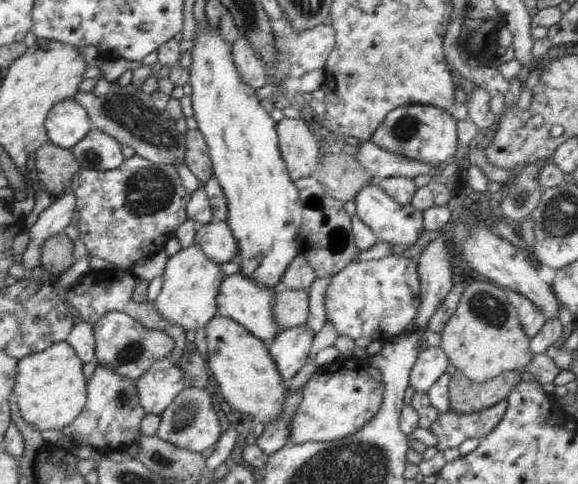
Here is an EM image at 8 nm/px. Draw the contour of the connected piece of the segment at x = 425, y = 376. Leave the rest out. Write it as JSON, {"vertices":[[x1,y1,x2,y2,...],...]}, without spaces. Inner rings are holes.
{"vertices":[[440,346,421,349,410,372,410,386,415,391,426,394,445,373,449,364,449,359]]}

